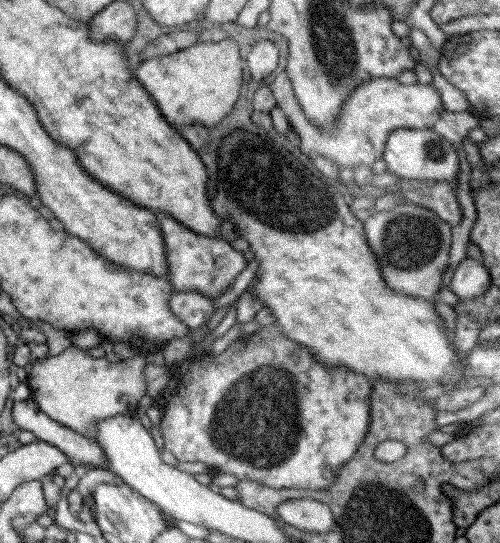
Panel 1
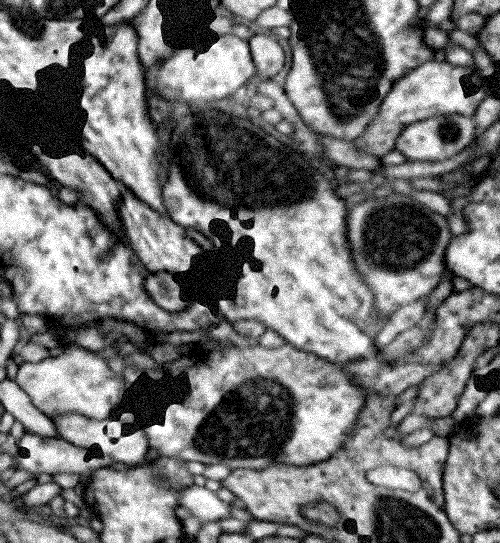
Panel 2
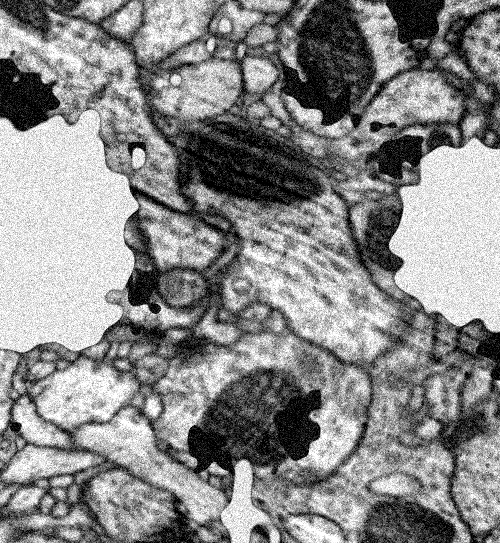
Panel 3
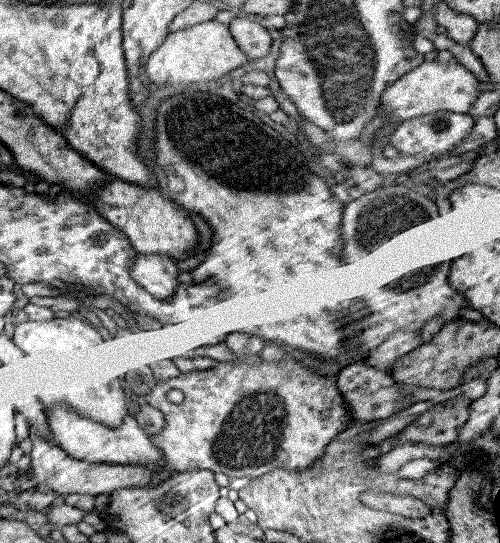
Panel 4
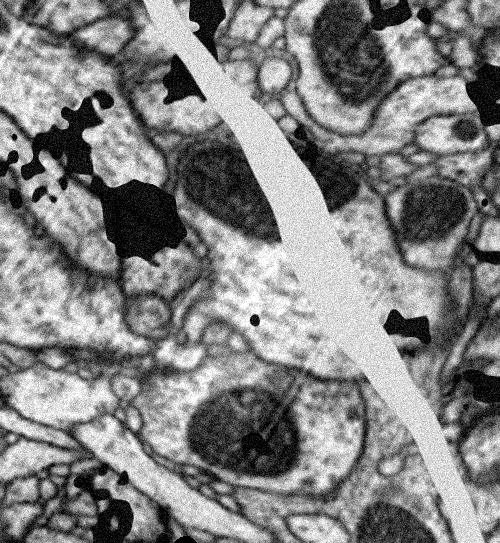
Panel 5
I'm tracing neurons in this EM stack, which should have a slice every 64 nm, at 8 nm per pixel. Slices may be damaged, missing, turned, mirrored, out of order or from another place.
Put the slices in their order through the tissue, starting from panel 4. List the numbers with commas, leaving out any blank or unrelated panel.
4, 2, 3, 5, 1

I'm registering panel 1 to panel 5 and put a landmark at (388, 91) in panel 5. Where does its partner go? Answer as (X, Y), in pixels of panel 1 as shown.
(362, 89)

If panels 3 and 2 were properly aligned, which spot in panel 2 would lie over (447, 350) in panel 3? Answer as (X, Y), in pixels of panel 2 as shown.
(450, 349)

